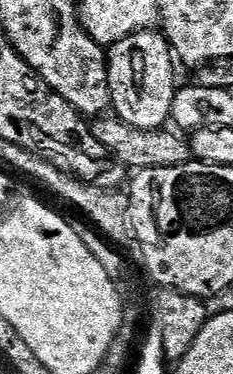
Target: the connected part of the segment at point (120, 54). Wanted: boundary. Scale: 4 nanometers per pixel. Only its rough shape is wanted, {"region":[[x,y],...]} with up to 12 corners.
{"region":[[162,31],[110,45],[114,115],[141,130],[172,119],[177,91]]}

